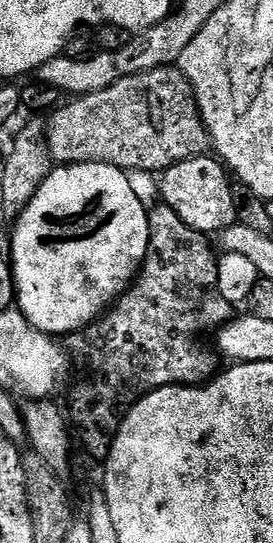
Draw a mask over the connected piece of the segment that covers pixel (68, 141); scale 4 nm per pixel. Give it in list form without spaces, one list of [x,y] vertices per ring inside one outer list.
[[[161,66],[147,74],[133,74],[116,80],[108,88],[91,94],[71,97],[70,102],[59,105],[49,115],[46,127],[46,143],[50,157],[58,164],[76,162],[103,162],[119,170],[155,170],[161,172],[189,158],[203,157],[211,149],[210,134],[198,115],[194,89],[182,71],[174,66]]]

